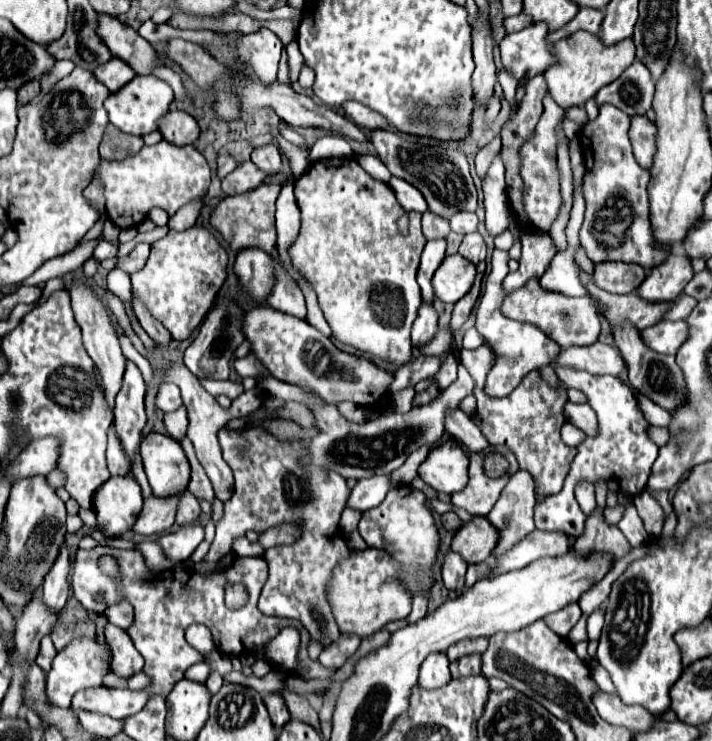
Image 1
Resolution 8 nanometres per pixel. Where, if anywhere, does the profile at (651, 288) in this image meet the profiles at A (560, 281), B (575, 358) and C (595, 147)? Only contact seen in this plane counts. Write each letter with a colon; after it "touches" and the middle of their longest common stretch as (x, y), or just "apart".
A: apart
B: apart
C: touches (663, 261)

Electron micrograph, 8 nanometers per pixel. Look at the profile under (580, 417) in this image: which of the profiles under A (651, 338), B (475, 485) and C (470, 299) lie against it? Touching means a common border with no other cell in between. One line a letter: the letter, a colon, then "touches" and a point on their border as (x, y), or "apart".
A: apart
B: apart
C: apart

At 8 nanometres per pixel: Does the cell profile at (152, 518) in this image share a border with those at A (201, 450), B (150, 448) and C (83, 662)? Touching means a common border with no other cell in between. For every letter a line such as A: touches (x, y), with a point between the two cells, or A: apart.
A: apart
B: touches (167, 496)
C: apart

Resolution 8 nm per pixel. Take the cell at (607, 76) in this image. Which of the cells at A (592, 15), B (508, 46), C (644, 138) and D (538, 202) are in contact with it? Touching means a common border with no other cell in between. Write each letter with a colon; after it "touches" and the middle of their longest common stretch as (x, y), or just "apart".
A: touches (576, 32)
B: touches (554, 62)
C: apart
D: touches (556, 102)

